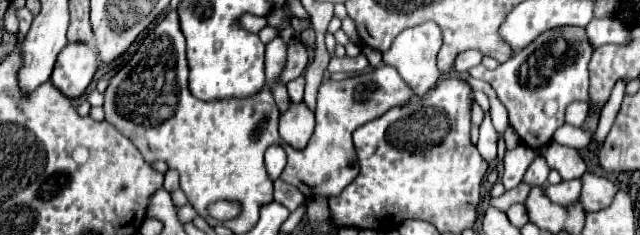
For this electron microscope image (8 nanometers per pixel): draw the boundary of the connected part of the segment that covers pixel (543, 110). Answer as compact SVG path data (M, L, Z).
M556 28L538 36L534 44L526 46L496 70L474 66L470 76L492 84L508 110L510 124L520 134L522 142L536 150L544 148L552 140L554 130L564 124L564 110L570 102L588 100L588 62L592 50L584 28Z

